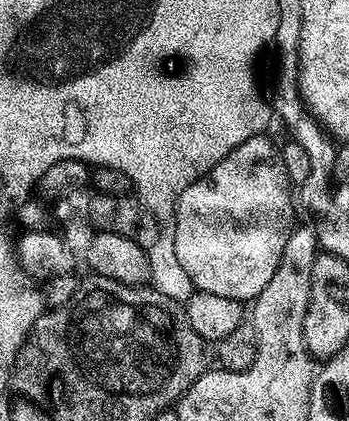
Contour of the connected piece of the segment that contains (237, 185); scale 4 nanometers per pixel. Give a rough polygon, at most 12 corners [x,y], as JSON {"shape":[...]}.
{"shape":[[279,144],[236,145],[176,200],[195,288],[253,301],[296,226]]}

